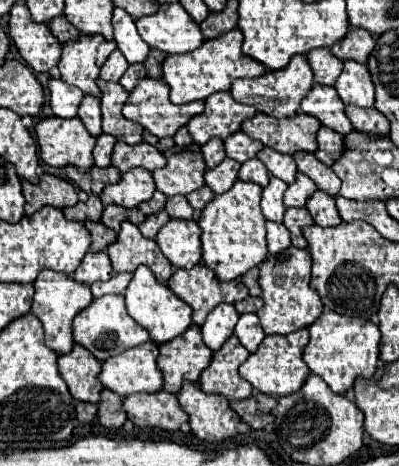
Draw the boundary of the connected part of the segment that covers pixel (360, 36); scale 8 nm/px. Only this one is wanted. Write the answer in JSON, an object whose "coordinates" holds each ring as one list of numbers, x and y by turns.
{"coordinates":[[349,27,349,33,337,41,337,45,331,47,331,53,345,61,345,59,355,59,359,63,365,63,371,49,373,49,375,41,371,37,371,33,365,33,365,29,357,29,357,27]]}

